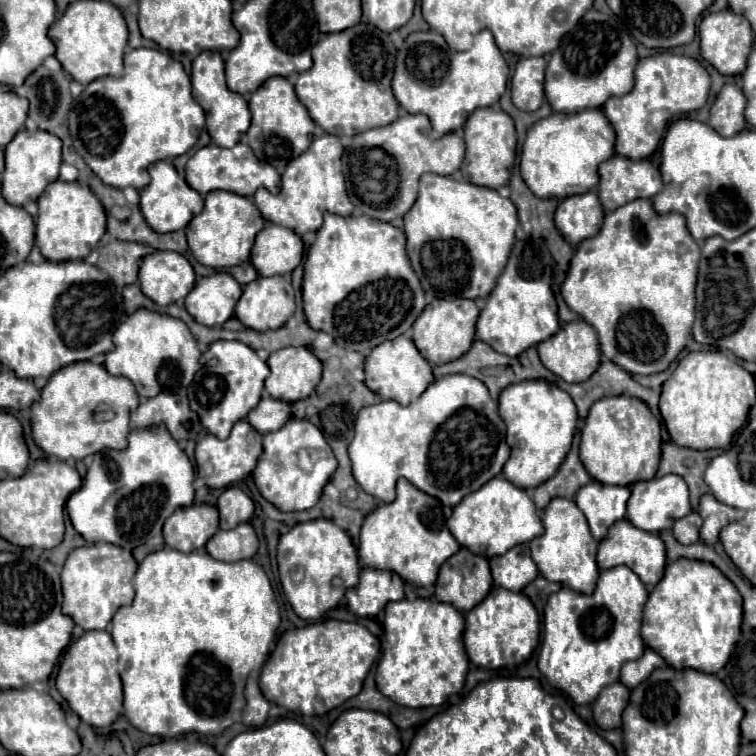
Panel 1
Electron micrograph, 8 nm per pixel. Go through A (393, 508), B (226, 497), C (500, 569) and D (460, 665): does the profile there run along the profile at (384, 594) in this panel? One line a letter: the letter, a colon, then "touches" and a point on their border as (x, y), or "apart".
A: touches (386, 570)
B: apart
C: apart
D: touches (392, 602)

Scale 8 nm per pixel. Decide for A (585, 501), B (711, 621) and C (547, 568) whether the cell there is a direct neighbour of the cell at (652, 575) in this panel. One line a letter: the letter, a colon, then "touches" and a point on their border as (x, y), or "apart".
A: touches (610, 527)
B: touches (662, 575)
C: touches (596, 557)

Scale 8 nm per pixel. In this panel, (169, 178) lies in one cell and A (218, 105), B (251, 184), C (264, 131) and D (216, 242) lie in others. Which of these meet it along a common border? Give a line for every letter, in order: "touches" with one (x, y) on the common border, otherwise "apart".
A: apart
B: touches (192, 187)
C: apart
D: touches (198, 213)

